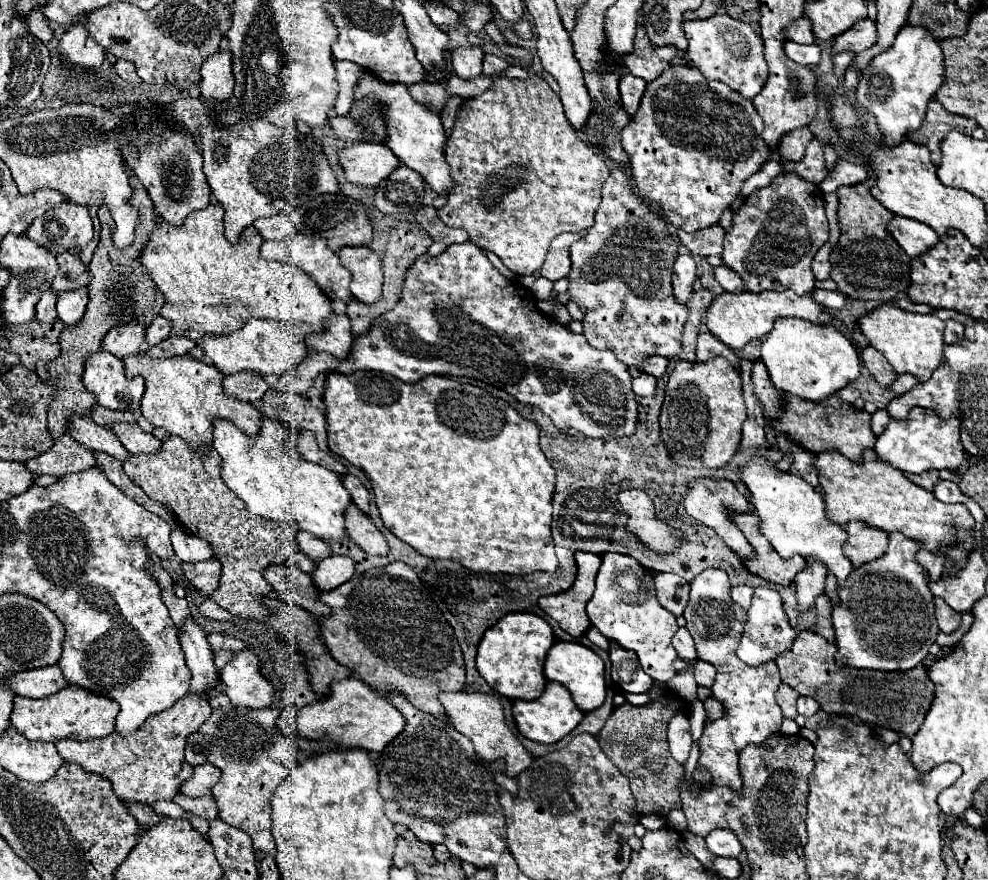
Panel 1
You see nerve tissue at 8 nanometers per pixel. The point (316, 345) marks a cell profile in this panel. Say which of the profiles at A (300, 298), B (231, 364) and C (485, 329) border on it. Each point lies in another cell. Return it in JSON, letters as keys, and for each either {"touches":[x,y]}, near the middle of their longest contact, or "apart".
{"A":{"touches":[321,332]},"B":{"touches":[305,345]},"C":{"touches":[334,356]}}

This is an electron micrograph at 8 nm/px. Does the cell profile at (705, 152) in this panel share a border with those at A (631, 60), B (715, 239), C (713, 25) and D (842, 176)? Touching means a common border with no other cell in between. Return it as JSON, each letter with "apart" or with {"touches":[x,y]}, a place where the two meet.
{"A":{"touches":[662,71]},"B":{"touches":[698,229]},"C":{"touches":[717,80]},"D":"apart"}

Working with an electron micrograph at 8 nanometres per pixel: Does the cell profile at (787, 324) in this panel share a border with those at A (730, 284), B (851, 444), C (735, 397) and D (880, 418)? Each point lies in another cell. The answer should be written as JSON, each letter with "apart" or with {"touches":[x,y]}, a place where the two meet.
{"A":"apart","B":{"touches":[807,398]},"C":"apart","D":"apart"}

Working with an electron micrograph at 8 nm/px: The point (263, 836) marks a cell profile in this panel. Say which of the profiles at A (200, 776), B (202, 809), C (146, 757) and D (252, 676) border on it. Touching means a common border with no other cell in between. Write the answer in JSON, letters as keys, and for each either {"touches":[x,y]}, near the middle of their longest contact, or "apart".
{"A":{"touches":[219,771]},"B":{"touches":[216,804]},"C":{"touches":[206,720]},"D":{"touches":[246,707]}}

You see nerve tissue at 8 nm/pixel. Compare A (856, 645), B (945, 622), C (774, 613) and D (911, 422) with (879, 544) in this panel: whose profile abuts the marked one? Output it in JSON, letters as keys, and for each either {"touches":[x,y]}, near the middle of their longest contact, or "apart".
{"A":{"touches":[877,558]},"B":"apart","C":"apart","D":"apart"}

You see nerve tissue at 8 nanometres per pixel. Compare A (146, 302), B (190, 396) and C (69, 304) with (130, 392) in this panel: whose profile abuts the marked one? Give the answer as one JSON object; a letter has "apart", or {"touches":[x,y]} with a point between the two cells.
{"A":{"touches":[82,378]},"B":{"touches":[134,377]},"C":"apart"}

